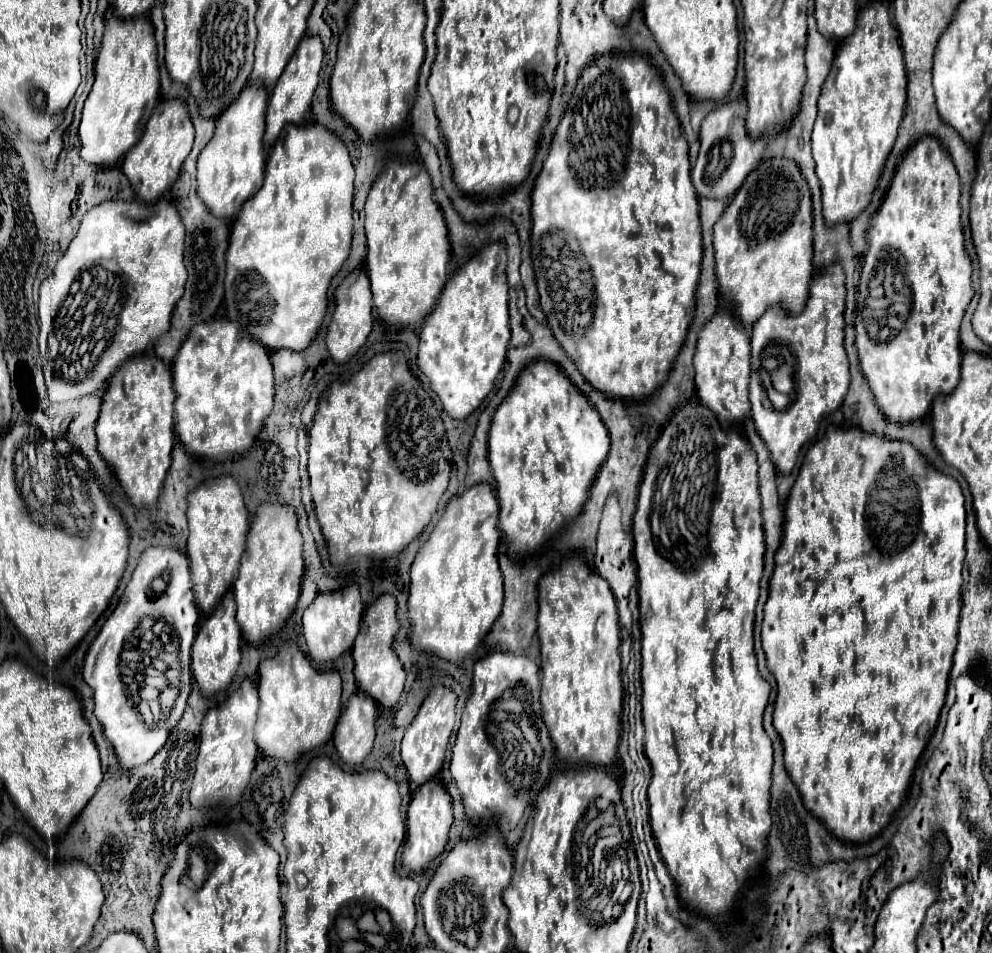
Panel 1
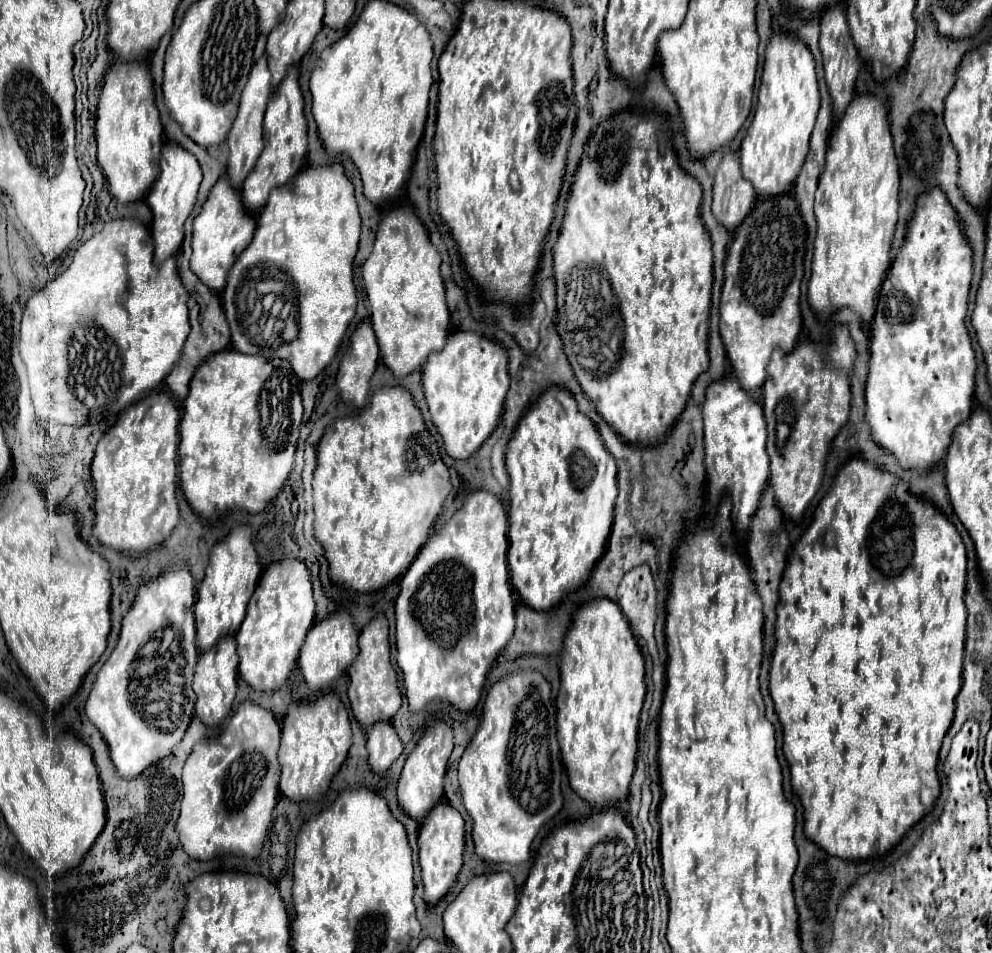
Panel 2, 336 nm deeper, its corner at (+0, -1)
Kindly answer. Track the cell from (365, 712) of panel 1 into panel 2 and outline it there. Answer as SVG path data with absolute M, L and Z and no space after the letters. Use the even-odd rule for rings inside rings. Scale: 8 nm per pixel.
M376 722L372 728L368 728L366 750L368 750L370 768L382 774L402 754L402 742L396 736L390 722Z

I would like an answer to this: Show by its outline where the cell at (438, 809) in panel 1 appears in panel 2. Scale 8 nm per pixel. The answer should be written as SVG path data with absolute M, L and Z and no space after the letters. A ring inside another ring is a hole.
M448 802L436 804L422 820L422 828L418 834L418 848L420 848L418 862L422 868L422 882L424 882L424 900L428 904L436 904L450 890L462 868L462 852L464 852L462 814L456 808L452 808Z

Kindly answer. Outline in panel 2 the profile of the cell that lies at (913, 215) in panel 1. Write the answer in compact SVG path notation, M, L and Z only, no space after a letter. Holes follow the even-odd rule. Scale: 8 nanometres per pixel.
M942 190L922 192L908 222L904 244L894 258L876 300L870 326L870 372L866 382L866 420L874 442L890 450L902 468L928 470L942 460L952 432L970 418L976 356L964 326L972 282L972 250L958 216Z

